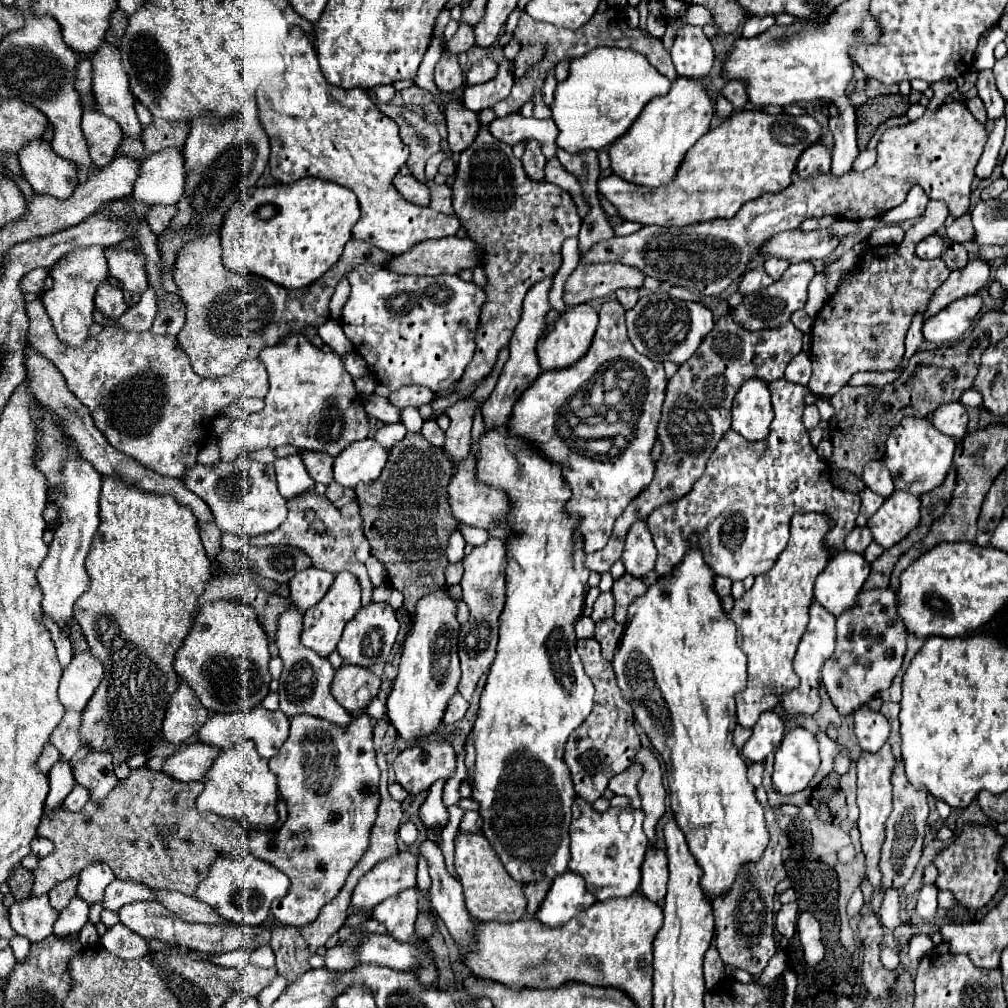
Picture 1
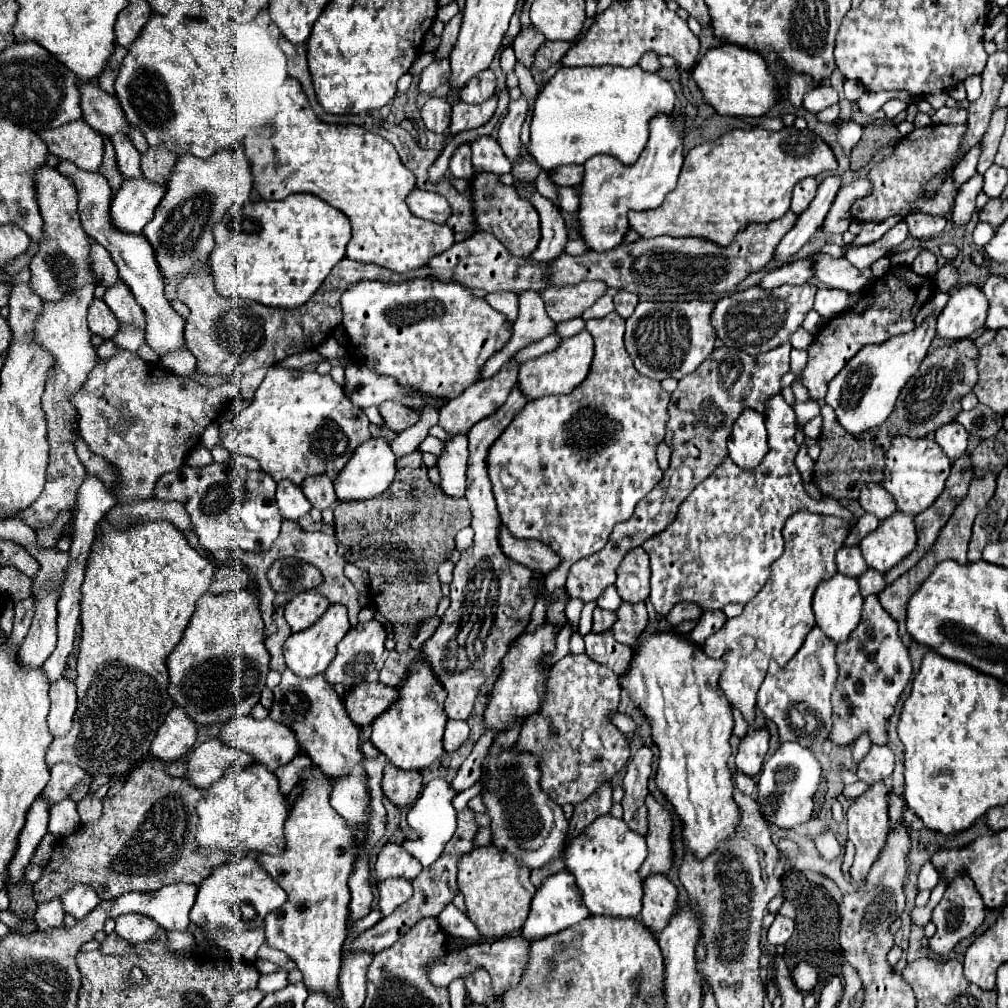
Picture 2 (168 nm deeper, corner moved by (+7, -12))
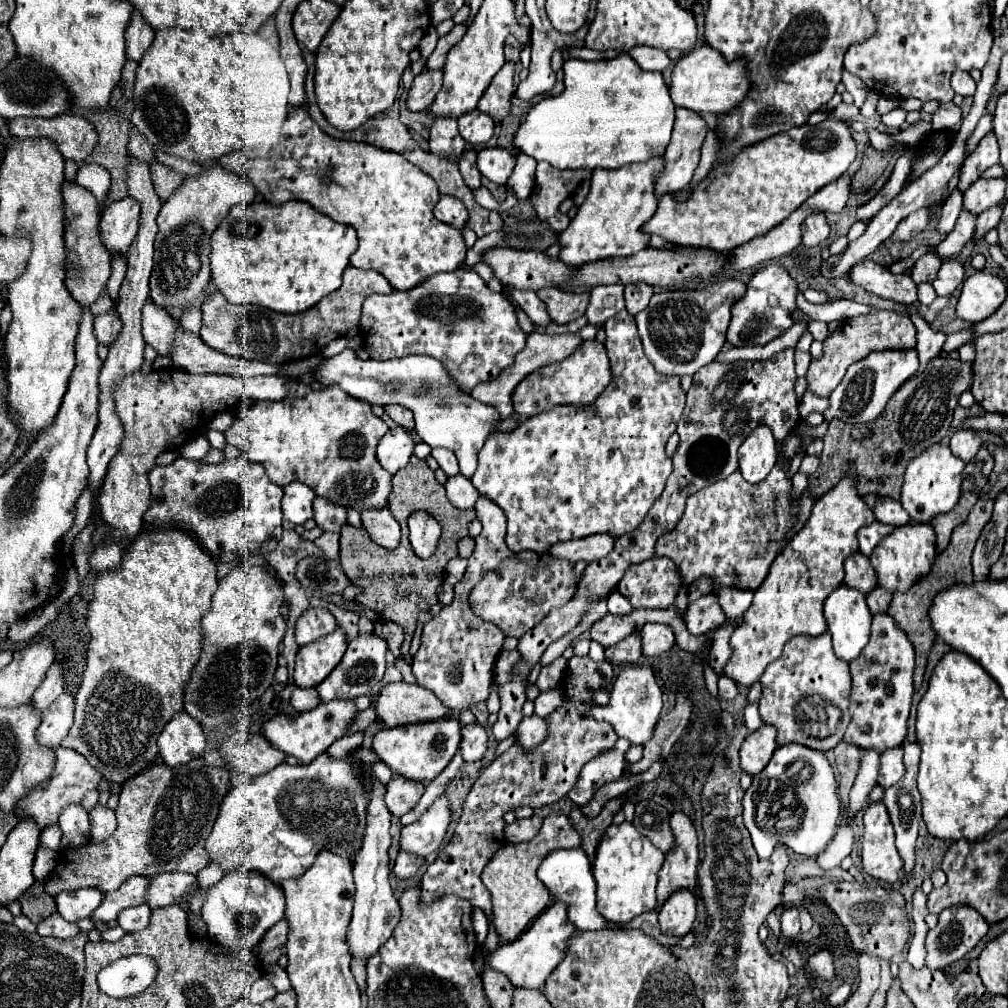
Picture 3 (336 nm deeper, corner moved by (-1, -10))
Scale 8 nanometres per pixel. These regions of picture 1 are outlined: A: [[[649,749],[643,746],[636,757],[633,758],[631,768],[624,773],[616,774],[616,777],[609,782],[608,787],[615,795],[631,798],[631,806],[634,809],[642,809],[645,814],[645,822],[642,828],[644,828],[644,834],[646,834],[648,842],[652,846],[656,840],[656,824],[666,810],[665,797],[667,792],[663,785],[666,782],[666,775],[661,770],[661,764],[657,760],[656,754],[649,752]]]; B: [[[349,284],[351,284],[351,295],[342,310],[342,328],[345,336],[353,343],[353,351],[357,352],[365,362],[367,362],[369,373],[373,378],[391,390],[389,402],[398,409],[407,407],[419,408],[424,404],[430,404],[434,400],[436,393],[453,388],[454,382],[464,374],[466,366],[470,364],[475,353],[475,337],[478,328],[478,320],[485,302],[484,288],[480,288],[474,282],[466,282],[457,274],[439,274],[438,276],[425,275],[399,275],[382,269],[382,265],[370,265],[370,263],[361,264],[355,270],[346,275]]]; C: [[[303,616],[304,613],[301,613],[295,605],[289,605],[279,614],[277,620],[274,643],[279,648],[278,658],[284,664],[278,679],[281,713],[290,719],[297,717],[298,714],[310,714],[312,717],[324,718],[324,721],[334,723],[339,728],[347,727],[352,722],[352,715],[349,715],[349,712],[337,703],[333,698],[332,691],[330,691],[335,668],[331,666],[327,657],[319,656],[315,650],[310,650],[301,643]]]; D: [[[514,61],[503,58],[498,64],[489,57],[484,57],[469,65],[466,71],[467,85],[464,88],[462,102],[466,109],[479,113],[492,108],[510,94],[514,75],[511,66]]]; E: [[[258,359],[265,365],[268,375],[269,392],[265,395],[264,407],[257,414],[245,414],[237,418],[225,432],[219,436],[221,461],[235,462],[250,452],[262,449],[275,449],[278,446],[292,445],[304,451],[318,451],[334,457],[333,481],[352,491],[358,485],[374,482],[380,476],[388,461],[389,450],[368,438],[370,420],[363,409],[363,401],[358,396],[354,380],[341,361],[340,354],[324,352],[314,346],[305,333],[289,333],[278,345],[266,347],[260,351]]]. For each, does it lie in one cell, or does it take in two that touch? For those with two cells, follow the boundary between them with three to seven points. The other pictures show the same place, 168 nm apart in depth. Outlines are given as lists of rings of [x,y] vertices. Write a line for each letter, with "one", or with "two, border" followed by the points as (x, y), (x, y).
A: two, border (632, 766), (637, 764), (641, 768), (636, 781), (636, 789), (642, 808)
B: two, border (391, 392), (402, 385), (408, 384), (425, 386), (436, 392)
C: one
D: two, border (498, 64), (495, 75), (481, 83), (469, 85)
E: two, border (367, 438), (353, 441), (334, 457)

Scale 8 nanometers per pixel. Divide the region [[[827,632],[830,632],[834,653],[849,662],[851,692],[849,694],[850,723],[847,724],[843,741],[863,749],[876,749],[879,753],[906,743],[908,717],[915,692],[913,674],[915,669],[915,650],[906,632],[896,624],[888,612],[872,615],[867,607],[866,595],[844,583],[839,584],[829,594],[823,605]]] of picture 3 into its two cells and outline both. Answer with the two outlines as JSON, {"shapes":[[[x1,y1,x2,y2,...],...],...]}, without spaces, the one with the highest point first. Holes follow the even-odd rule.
{"shapes":[[[844,583,839,584,829,594,823,605,824,617,827,622,827,632,830,632,834,653,842,660,854,660,868,644,871,634,871,620,873,618,870,608,867,607,866,595]],[[888,612,874,614,871,620,871,634,862,652,854,660,849,660,851,692,849,694,850,723,847,724,843,741,863,749,876,749,879,753,906,743,908,717,915,692,913,674,915,669,915,650,906,632,896,624]]]}

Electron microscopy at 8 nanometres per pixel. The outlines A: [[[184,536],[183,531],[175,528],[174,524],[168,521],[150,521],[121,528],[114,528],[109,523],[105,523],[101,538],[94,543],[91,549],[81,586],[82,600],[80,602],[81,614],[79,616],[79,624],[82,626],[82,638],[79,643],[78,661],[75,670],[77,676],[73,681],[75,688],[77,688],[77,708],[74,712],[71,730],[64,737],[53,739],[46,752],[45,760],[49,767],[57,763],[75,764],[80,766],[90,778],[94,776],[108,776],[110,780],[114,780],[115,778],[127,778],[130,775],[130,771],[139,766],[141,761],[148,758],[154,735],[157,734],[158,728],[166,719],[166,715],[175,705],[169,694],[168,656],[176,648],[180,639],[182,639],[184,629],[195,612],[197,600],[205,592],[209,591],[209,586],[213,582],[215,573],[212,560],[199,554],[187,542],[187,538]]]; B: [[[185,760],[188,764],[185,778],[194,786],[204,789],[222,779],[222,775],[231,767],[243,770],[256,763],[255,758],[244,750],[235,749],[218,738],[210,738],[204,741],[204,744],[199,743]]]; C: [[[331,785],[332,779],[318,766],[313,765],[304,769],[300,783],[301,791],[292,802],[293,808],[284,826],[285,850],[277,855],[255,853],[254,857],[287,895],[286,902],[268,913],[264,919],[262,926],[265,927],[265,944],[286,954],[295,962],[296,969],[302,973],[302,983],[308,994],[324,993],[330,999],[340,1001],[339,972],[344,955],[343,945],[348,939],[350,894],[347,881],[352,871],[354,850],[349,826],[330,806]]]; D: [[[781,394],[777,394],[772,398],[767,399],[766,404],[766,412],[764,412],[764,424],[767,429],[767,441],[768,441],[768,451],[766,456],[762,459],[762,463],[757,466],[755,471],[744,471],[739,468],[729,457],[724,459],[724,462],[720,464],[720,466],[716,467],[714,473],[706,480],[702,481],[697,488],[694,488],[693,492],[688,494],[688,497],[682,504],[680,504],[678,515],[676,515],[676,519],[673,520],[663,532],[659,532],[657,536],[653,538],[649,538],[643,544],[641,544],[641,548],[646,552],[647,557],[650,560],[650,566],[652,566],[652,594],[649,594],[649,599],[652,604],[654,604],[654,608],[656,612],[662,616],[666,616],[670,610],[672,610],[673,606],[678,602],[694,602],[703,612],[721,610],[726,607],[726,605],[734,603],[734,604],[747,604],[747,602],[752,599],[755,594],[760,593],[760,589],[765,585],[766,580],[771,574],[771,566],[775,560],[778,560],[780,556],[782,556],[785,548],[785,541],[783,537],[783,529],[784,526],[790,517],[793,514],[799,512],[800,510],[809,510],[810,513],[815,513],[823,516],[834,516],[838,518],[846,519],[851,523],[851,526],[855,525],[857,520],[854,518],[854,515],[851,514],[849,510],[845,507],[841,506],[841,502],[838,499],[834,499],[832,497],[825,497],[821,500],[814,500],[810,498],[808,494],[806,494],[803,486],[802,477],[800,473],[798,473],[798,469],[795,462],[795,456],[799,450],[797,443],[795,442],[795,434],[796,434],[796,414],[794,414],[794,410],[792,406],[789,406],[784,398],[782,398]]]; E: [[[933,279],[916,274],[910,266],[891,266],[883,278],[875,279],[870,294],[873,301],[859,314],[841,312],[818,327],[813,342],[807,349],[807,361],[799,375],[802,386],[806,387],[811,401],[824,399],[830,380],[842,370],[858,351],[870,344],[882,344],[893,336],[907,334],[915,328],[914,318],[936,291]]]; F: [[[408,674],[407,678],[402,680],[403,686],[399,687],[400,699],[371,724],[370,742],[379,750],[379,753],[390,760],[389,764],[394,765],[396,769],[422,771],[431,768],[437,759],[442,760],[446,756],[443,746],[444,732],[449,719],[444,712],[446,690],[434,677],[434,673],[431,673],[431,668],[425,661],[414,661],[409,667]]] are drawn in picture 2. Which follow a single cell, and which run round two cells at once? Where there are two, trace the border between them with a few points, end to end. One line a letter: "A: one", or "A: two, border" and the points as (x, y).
A: one
B: one
C: one
D: one
E: one
F: one

